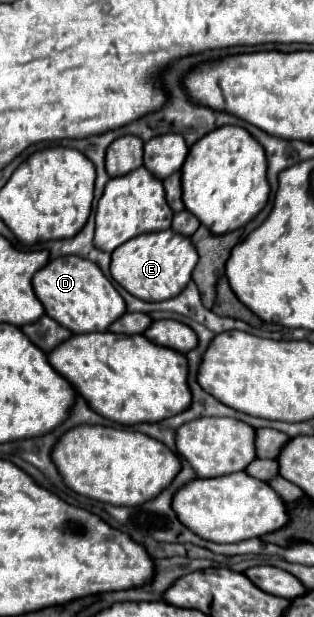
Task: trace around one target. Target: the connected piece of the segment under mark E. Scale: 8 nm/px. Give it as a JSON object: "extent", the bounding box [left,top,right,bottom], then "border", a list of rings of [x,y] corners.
{"extent":[110,229,198,301],"border":[[[166,229],[158,233],[138,235],[126,241],[124,245],[120,245],[120,249],[112,253],[110,273],[112,279],[134,297],[142,301],[164,301],[166,297],[176,297],[188,285],[196,261],[198,261],[198,253],[190,237]]]}

